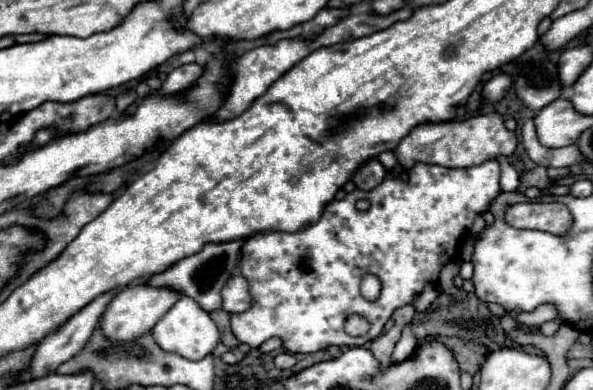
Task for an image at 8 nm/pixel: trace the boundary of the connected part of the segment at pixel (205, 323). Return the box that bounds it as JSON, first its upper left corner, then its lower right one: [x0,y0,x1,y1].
[153,296,219,360]

